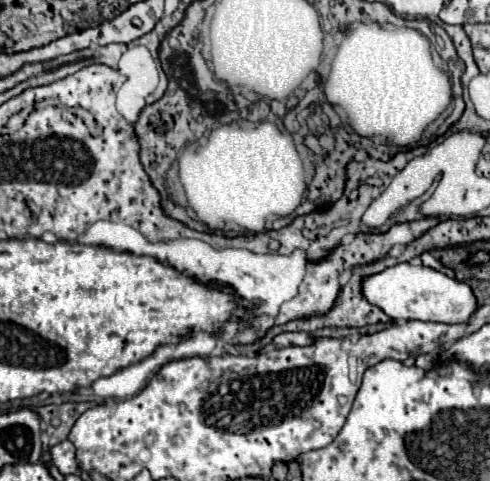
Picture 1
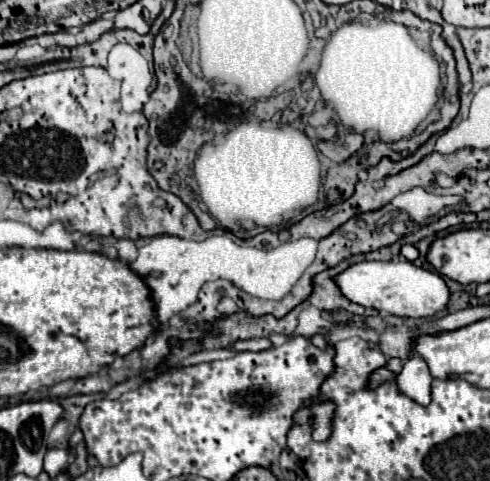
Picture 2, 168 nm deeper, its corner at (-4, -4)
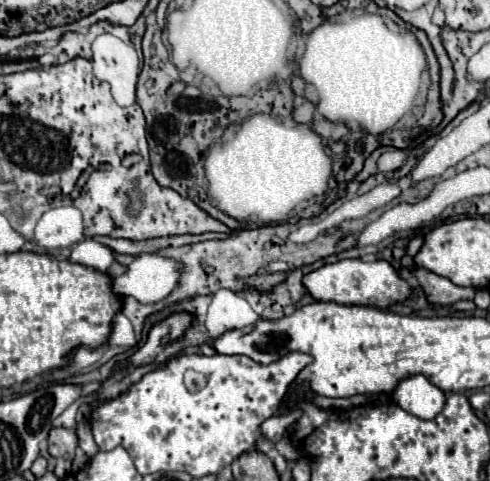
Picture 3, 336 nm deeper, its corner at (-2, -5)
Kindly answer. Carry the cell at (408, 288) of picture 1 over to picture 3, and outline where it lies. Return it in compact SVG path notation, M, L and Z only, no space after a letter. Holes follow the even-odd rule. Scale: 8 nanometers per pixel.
M342 259L338 263L324 265L304 277L308 293L318 301L334 301L338 305L366 305L386 309L394 303L404 303L412 297L412 285L400 277L400 273L384 259L366 263L360 259Z

